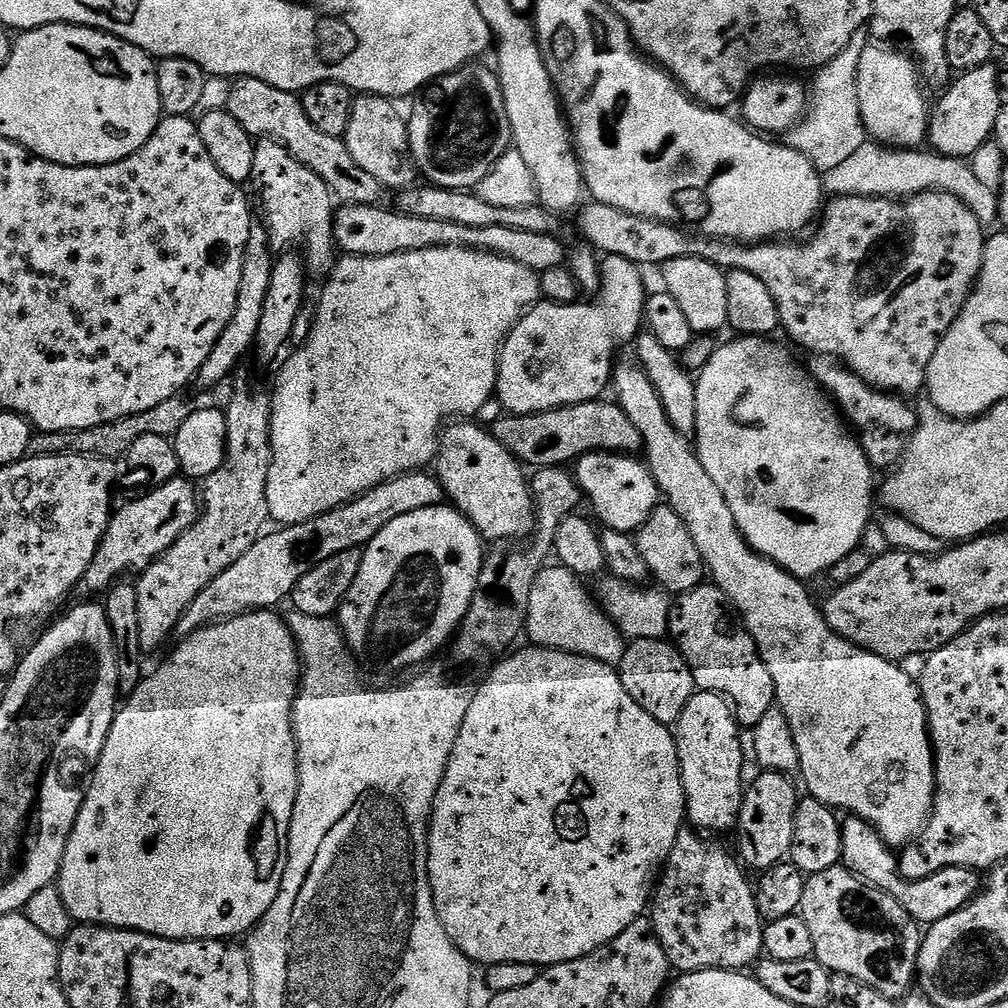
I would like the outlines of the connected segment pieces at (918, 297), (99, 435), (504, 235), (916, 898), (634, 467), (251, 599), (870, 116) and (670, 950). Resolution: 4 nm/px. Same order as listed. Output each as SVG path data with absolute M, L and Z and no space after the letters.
M920 192L917 196L907 198L837 196L825 203L822 215L818 220L818 227L811 233L813 236L809 240L802 241L801 244L788 244L792 242L729 242L723 238L701 238L699 235L675 224L664 224L661 220L642 218L638 214L618 210L618 206L606 206L595 202L585 203L579 209L576 218L576 224L580 227L581 234L589 240L585 241L597 253L604 256L621 256L630 263L641 266L647 266L647 264L663 266L667 260L697 256L719 268L746 270L746 274L754 274L754 278L762 278L762 282L766 282L766 290L770 290L770 294L774 294L774 302L778 302L780 328L783 331L788 331L790 339L801 344L806 351L812 352L811 354L830 356L832 359L840 361L844 367L849 368L854 374L858 374L858 378L862 378L870 387L877 388L879 392L890 392L901 398L912 398L915 392L923 393L925 391L930 358L934 358L934 350L938 350L940 338L948 333L950 326L966 306L969 294L976 286L976 280L980 277L980 271L982 270L984 245L986 243L985 225L980 223L980 220L974 214L974 210L966 202L962 202L957 196L949 192Z
M178 395L166 402L158 402L158 406L154 406L154 410L146 410L137 416L118 418L112 424L94 426L90 430L36 432L30 438L28 456L67 456L75 454L78 456L101 456L103 460L119 461L119 456L120 459L127 457L130 446L134 446L134 442L138 438L142 438L142 434L158 434L159 436L175 438L178 430L182 430L182 422L186 422L186 418L190 418L190 414L194 410L193 405L188 405L184 399L183 395Z
M341 203L332 217L337 249L349 256L393 256L427 248L474 248L510 258L537 274L566 264L564 244L555 235L530 233L510 226L458 226L455 222L438 222L434 218L414 218L407 212L391 212L384 207Z
M848 816L843 821L842 848L840 859L843 867L849 868L861 880L890 894L890 898L900 903L902 910L906 910L906 914L910 914L910 918L921 926L931 926L942 918L950 918L950 914L965 908L982 892L981 873L977 869L962 866L938 870L921 880L907 880L900 875L897 853L888 847L887 842L866 821L859 820L857 816Z
M589 452L574 464L574 475L580 483L580 491L592 503L595 519L610 530L635 534L640 531L661 503L660 487L654 482L652 472L643 459L632 454L618 452Z
M428 470L403 472L326 514L318 514L301 524L277 527L277 532L265 531L254 546L230 566L230 570L222 570L222 574L218 574L218 578L194 598L177 622L175 635L183 638L210 624L229 620L231 616L275 609L275 604L283 600L285 603L291 597L294 586L298 586L300 579L310 574L318 562L326 562L326 558L334 558L334 554L342 554L342 550L363 549L386 526L390 526L394 518L402 518L402 514L414 510L439 508L445 500L439 476Z
M880 42L862 50L862 59L858 62L858 102L862 110L862 122L865 133L873 141L887 144L893 148L919 149L920 144L929 139L928 122L930 119L930 100L924 97L924 88L920 85L918 64L907 51L895 52L895 47Z
M681 827L674 850L670 850L650 901L650 919L658 934L658 942L662 942L662 950L666 950L669 965L675 971L677 968L680 974L705 972L708 968L748 970L765 955L766 923L758 910L757 889L753 881L752 884L748 881L749 873L745 865L712 840L715 839L691 827Z

